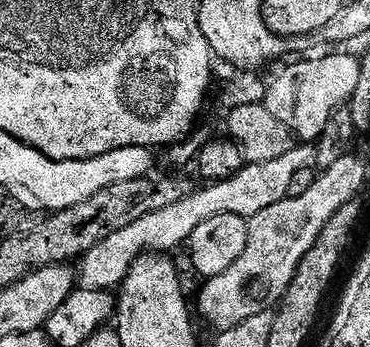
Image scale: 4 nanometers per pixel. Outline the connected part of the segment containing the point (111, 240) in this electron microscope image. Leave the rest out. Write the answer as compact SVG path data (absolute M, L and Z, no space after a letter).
M313 143L294 144L287 155L279 155L279 159L267 159L267 163L246 164L233 177L225 181L205 183L194 188L187 199L179 199L179 203L171 203L171 207L163 207L159 211L151 211L151 215L143 215L143 219L135 219L131 227L123 227L123 231L115 231L115 235L107 235L92 251L80 258L79 285L83 289L116 290L124 281L131 267L147 253L168 254L169 249L177 249L188 242L189 237L199 227L199 223L207 223L207 219L215 219L215 215L239 215L246 219L259 215L259 211L267 211L271 203L279 203L289 196L291 178L297 172L310 168L317 160L317 147Z

